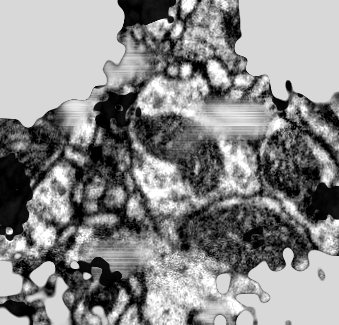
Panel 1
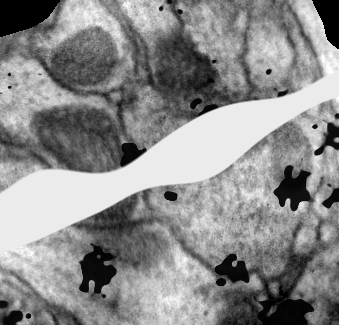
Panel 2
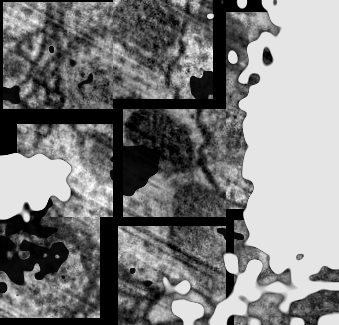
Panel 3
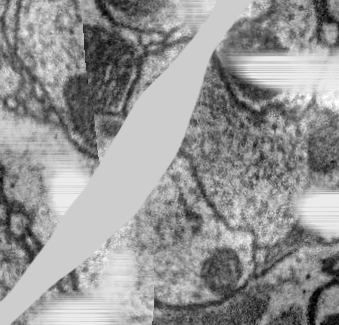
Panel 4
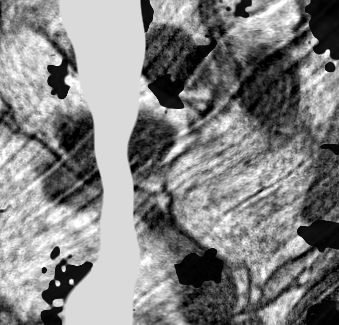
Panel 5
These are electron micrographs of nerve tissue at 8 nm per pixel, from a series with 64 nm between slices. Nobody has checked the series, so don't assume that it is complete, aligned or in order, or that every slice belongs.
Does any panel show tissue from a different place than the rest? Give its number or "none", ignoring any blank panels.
1

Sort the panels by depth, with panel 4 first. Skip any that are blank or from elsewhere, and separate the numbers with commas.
4, 2, 5, 3

